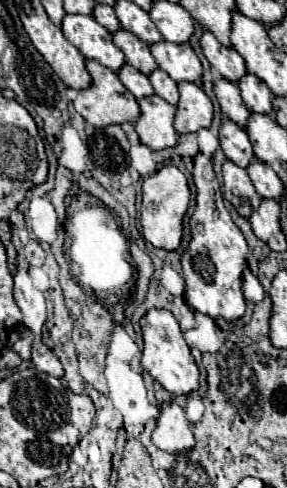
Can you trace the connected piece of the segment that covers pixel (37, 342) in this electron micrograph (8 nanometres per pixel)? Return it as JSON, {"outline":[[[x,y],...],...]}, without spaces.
{"outline":[[[40,334],[34,336],[34,344],[32,344],[32,364],[38,372],[46,372],[50,376],[56,376],[56,378],[62,378],[64,370],[62,370],[62,364],[60,360],[56,358],[56,354],[42,344],[42,338]]]}

